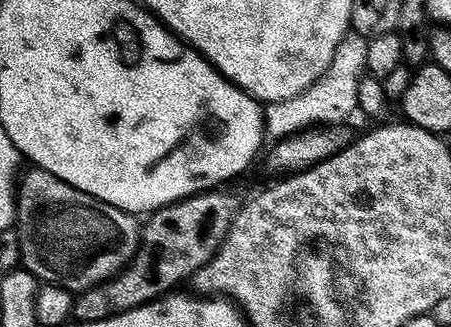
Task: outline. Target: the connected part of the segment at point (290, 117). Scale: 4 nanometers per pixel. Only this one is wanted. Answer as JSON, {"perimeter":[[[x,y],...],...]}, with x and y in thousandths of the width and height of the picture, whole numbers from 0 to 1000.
{"perimeter":[[[794,104],[769,110],[738,153],[738,177],[676,275],[659,275],[639,294],[616,297],[608,309],[610,370],[608,385],[621,407],[639,410],[705,370],[710,361],[767,358],[787,330],[787,315],[796,306],[796,257],[787,248],[787,205],[796,196],[796,180],[809,171],[809,122]]]}

